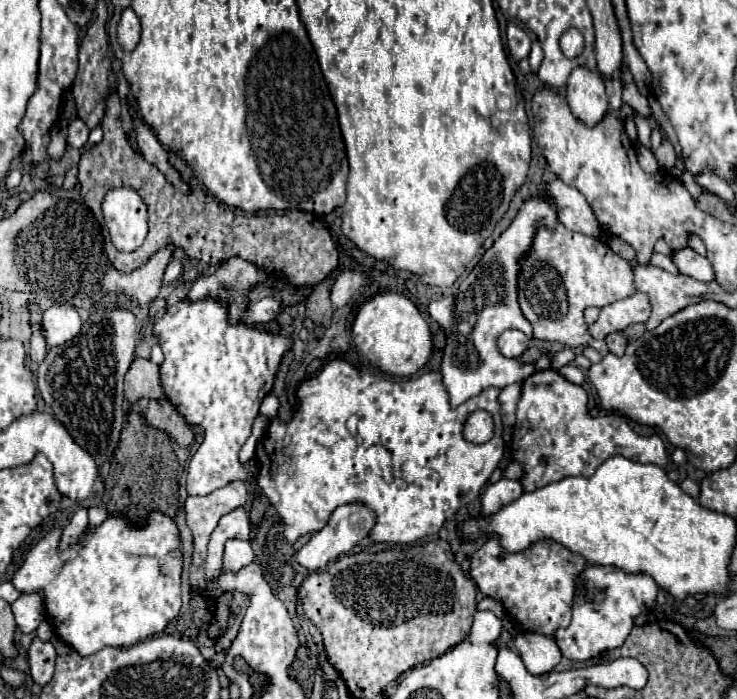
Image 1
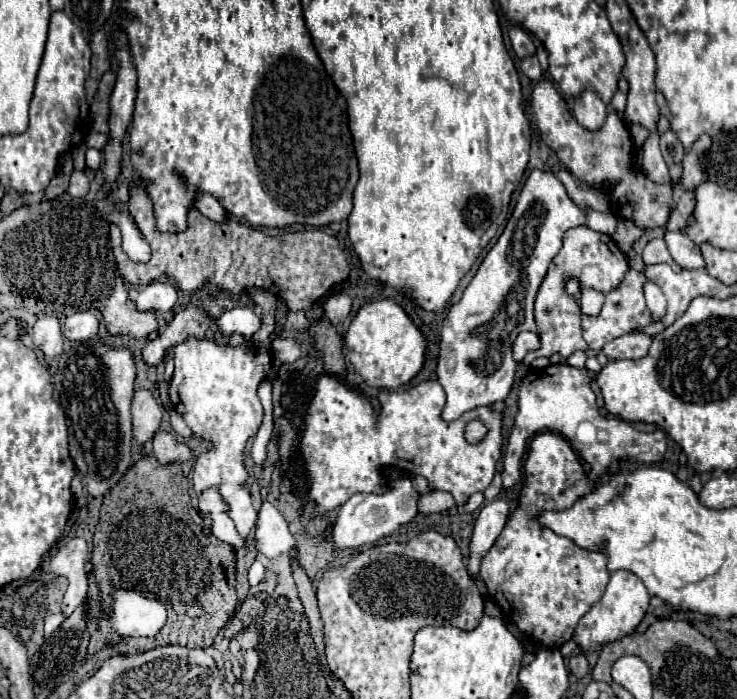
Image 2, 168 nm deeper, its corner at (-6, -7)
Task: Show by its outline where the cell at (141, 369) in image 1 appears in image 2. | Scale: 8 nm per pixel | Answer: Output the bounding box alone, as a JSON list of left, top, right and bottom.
[133,390,161,446]

